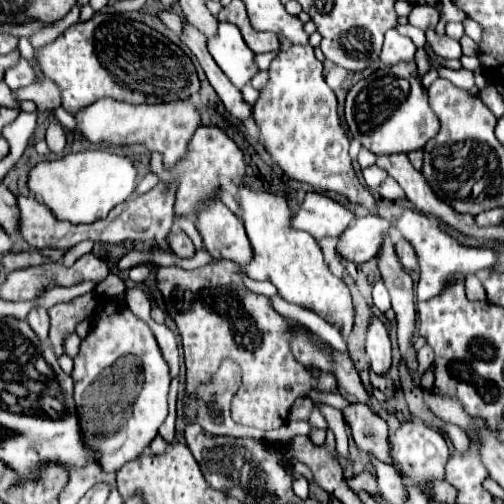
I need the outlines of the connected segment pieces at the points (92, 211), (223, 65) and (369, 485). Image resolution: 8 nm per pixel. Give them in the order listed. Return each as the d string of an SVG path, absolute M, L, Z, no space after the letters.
M106 151L68 153L54 161L40 161L28 173L28 189L56 219L70 223L94 223L104 219L112 207L126 201L136 187L136 169L128 157Z
M218 25L218 35L208 39L208 49L218 67L238 89L250 83L250 79L258 73L254 53L248 49L234 25Z
M360 473L360 475L354 475L350 479L346 479L346 485L358 493L358 491L368 491L368 493L378 493L378 485L376 485L376 477L370 475L370 473Z

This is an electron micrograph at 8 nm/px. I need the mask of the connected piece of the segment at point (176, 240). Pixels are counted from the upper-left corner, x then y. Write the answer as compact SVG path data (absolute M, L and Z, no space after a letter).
M174 231L174 233L170 233L168 241L170 241L170 245L172 245L172 251L174 251L178 257L188 259L188 257L192 257L192 255L196 253L194 243L190 241L190 237L188 237L184 231Z

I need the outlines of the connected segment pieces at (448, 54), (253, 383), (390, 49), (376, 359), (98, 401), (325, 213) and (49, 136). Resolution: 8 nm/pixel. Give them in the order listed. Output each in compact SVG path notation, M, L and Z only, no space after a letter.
M430 29L430 31L426 31L426 39L430 41L430 45L434 47L434 51L436 51L438 55L442 55L442 57L446 57L446 59L460 59L460 57L462 57L460 43L454 41L454 39L450 39L448 35L438 37L438 35L434 33L434 29Z
M226 259L192 271L176 265L156 265L154 281L182 337L188 395L196 397L196 387L206 383L220 361L232 359L242 373L242 385L232 401L232 419L258 429L278 429L288 417L292 403L310 393L314 377L292 357L288 347L296 321L278 315L264 295L248 291L238 271L240 267Z
M390 29L384 37L384 47L382 47L382 53L380 53L380 61L384 65L414 61L414 53L416 53L414 43L410 43L410 39L400 35L396 29Z
M372 317L372 323L366 333L366 355L368 355L372 371L376 375L386 375L390 371L390 367L392 367L390 337L378 317Z
M102 299L96 315L96 327L92 333L80 343L80 353L74 357L74 403L80 419L82 435L86 435L86 443L100 451L98 463L102 471L114 473L130 459L142 455L142 451L152 443L158 435L158 427L164 423L168 415L168 387L170 375L168 365L158 349L158 343L150 331L150 327L132 315L128 307L118 307Z
M312 191L306 193L298 213L294 213L290 221L294 229L306 231L320 241L324 237L338 237L354 221L354 213L344 205Z
M52 123L46 131L46 141L48 141L48 147L52 153L62 153L66 147L66 135L64 135L62 125Z

